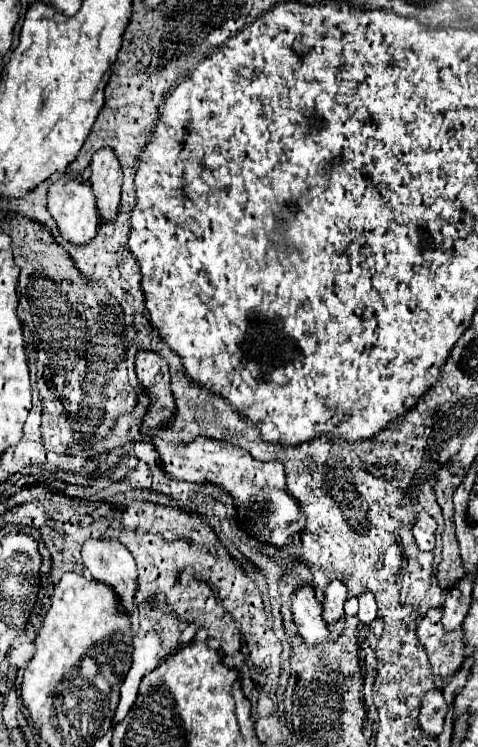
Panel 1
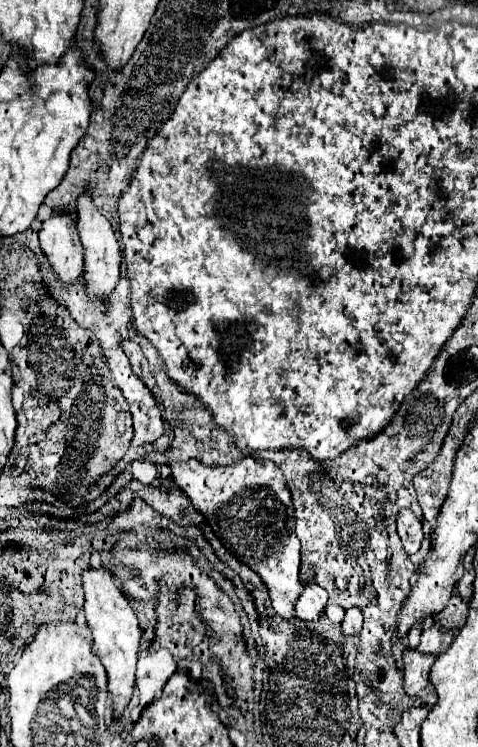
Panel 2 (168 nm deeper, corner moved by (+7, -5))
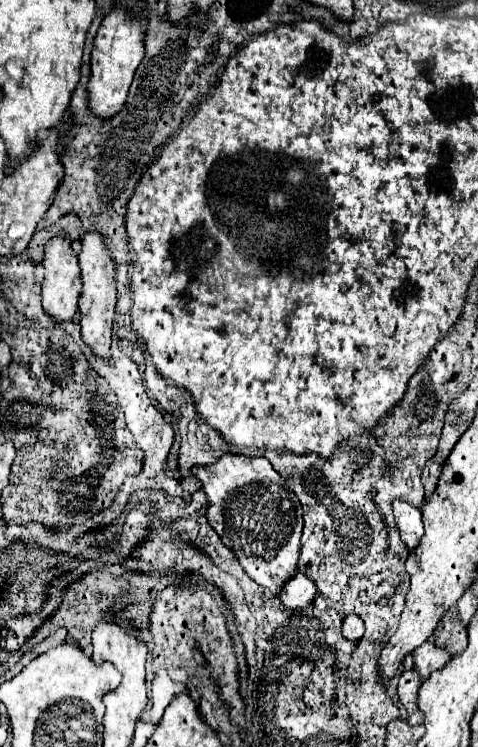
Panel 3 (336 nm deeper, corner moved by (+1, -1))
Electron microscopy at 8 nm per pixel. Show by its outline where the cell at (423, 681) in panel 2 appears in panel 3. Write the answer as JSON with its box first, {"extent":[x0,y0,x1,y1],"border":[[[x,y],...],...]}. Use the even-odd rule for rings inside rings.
{"extent":[398,669,422,725],"border":[[[414,669],[404,671],[402,677],[400,677],[400,681],[398,681],[400,709],[404,713],[404,719],[410,725],[420,725],[422,723],[422,713],[418,711],[418,705],[416,705],[420,683],[422,683],[422,679],[420,679],[420,675]]]}

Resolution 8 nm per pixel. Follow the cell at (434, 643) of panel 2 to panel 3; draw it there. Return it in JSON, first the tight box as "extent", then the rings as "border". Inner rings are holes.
{"extent":[412,641,450,681],"border":[[[432,641],[420,645],[414,653],[412,653],[412,659],[414,659],[414,669],[418,669],[418,675],[422,681],[426,681],[430,677],[430,673],[434,671],[440,671],[448,661],[450,661],[450,655],[444,653],[442,649],[436,649]]]}

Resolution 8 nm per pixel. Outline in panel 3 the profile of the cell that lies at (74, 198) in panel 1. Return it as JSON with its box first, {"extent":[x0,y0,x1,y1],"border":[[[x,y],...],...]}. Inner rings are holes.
{"extent":[42,237,82,323],"border":[[[64,237],[50,239],[46,243],[46,255],[44,255],[42,265],[46,269],[46,281],[44,281],[44,287],[42,287],[42,307],[44,307],[46,315],[50,319],[54,319],[54,323],[74,321],[76,311],[78,311],[78,295],[80,295],[82,281],[80,281],[78,259],[72,255],[70,239],[64,239]]]}

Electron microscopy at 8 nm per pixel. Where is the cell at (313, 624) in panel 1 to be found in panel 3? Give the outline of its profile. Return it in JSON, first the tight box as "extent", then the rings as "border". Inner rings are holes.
{"extent":[192,453,302,595],"border":[[[226,453],[208,467],[194,467],[192,473],[202,481],[204,493],[208,495],[206,519],[210,527],[234,551],[248,577],[278,595],[282,585],[294,575],[298,563],[302,533],[302,507],[298,497],[264,457]]]}

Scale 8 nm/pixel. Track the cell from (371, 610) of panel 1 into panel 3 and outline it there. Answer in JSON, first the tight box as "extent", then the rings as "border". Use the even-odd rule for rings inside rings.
{"extent":[342,615,364,643],"border":[[[358,615],[344,617],[344,621],[342,621],[342,635],[344,635],[344,639],[354,641],[354,643],[362,639],[362,635],[364,635],[364,623],[360,621]]]}

